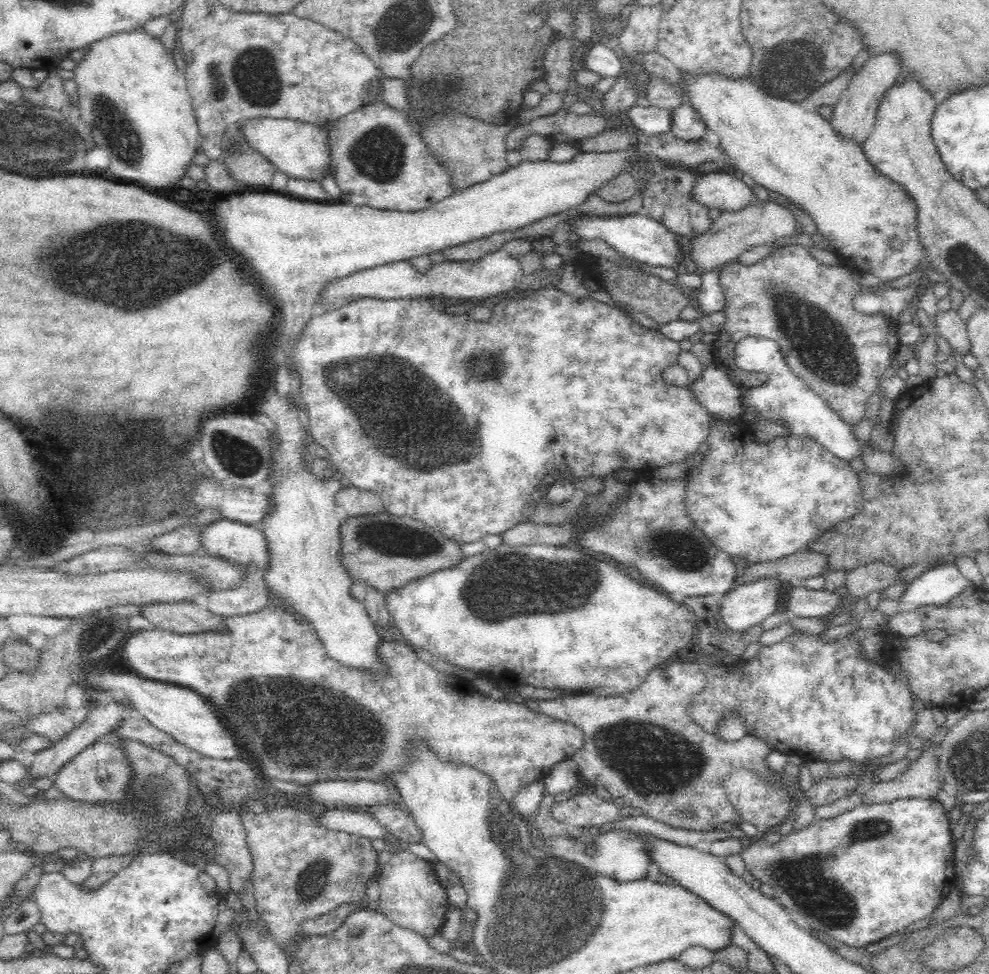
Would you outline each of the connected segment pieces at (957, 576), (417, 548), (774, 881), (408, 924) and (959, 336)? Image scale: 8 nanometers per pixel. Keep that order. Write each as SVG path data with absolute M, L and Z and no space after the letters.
M946 561L932 567L914 580L900 603L903 608L926 606L926 604L942 604L963 592L969 581L958 569L954 561Z
M392 513L349 517L341 525L344 559L352 577L388 594L440 570L452 569L464 561L460 544L431 526Z
M908 796L890 800L890 802L874 803L871 805L858 804L854 809L844 812L844 814L816 820L802 828L802 830L782 836L781 840L771 844L766 842L756 842L747 849L743 849L740 854L745 860L745 866L754 878L759 879L762 883L768 883L774 889L778 902L786 909L787 913L795 919L798 919L808 928L814 928L830 934L834 939L843 942L850 947L864 948L870 942L876 942L884 936L900 932L912 922L932 916L933 912L940 906L940 903L948 898L951 890L955 888L957 882L956 876L956 844L954 836L950 830L950 817L944 810L936 797L922 798L918 796Z
M410 849L393 852L392 857L383 864L379 878L379 901L375 905L392 922L405 929L424 935L427 939L436 936L446 922L447 914L461 910L455 907L440 885L433 862L416 856Z
M956 311L938 312L937 330L950 344L951 348L962 358L972 356L971 340L967 323L960 319Z

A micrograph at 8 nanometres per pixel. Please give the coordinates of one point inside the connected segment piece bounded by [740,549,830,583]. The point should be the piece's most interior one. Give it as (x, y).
(807, 564)

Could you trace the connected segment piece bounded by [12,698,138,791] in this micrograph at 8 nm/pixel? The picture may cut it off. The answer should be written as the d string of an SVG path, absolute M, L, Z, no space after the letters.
M130 699L116 700L116 702L108 702L108 704L102 704L102 706L96 706L96 708L88 709L84 720L78 724L78 727L73 728L65 737L62 737L58 741L52 742L50 746L43 748L38 753L34 753L32 758L32 764L24 767L24 776L12 784L16 785L16 788L21 791L21 788L26 786L34 786L39 780L52 779L55 780L56 774L60 772L60 769L81 750L84 750L86 746L93 742L96 742L98 738L106 736L106 734L115 733L119 730L121 724L132 714L138 712L137 708L130 703Z

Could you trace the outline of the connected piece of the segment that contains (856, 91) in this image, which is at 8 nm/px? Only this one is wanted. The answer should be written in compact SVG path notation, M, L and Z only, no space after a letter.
M881 54L879 57L872 57L866 61L861 70L852 76L847 88L842 92L841 98L834 107L834 116L829 121L843 130L844 135L852 135L854 139L865 142L869 132L875 125L880 104L886 97L886 93L893 88L897 76L901 74L896 64L896 57L892 54Z

